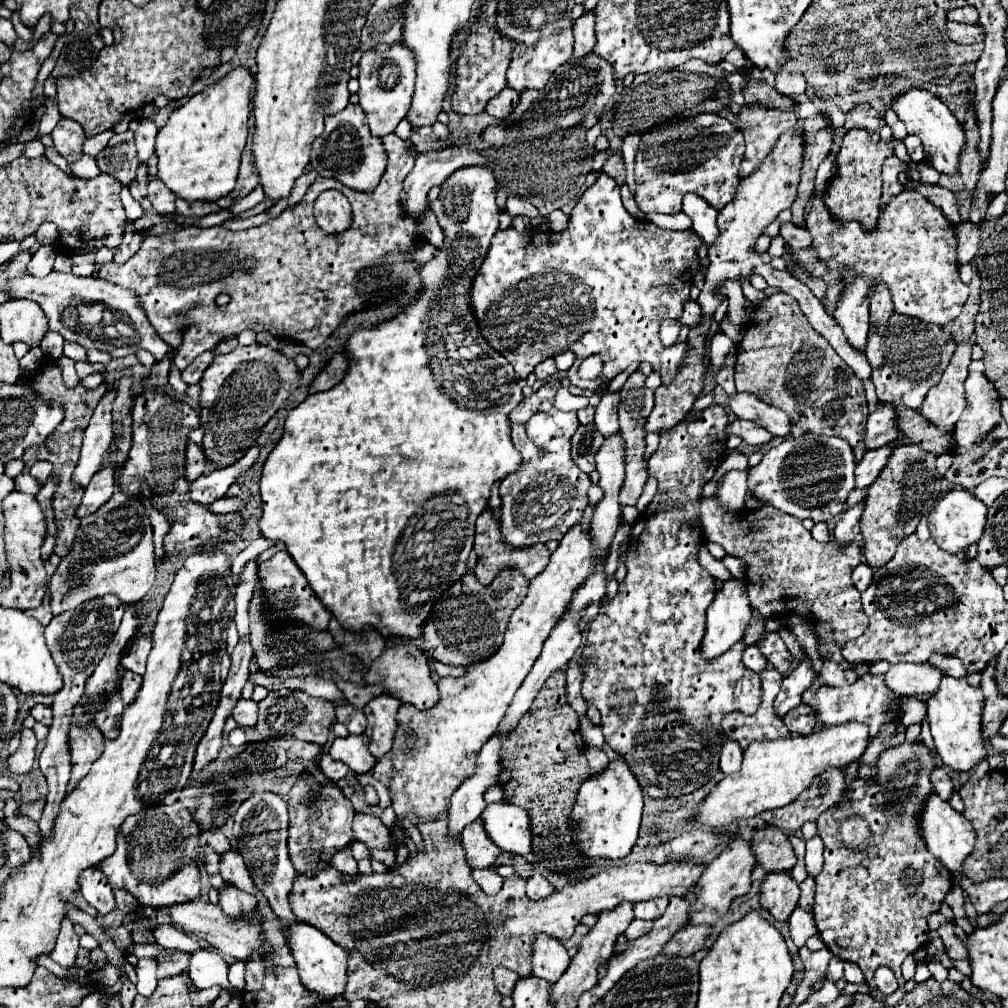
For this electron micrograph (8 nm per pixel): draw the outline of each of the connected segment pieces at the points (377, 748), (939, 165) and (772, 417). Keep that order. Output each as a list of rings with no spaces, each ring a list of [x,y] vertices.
[[[382,694],[364,706],[364,712],[368,718],[366,734],[370,736],[372,756],[380,758],[386,752],[390,752],[394,736],[396,736],[396,726],[398,726],[396,712],[400,706],[402,706],[402,702],[388,694]]]
[[[910,90],[896,96],[892,108],[906,124],[908,134],[914,134],[922,140],[926,160],[942,174],[956,174],[960,168],[960,150],[964,150],[964,130],[948,106],[928,90]]]
[[[738,392],[736,396],[730,396],[730,404],[728,408],[744,420],[752,420],[758,426],[766,428],[768,432],[772,432],[774,436],[786,438],[792,432],[792,418],[788,414],[784,414],[780,408],[768,406],[764,404],[760,398],[752,396],[752,394],[744,394]]]

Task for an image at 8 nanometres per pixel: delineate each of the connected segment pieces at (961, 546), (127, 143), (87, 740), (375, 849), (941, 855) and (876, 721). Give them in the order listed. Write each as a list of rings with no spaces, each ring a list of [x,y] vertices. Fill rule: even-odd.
[[[960,488],[944,494],[938,500],[936,508],[928,516],[928,528],[932,532],[932,538],[936,540],[936,544],[942,550],[946,550],[950,554],[964,552],[970,544],[978,544],[978,540],[984,532],[984,526],[986,526],[986,506],[984,506],[984,502],[980,502],[968,490],[960,490]]]
[[[130,130],[124,134],[114,134],[110,144],[96,156],[96,162],[104,174],[114,176],[122,186],[128,188],[140,164],[134,146],[134,134]]]
[[[78,704],[74,708],[72,714],[72,722],[70,722],[70,750],[72,750],[72,766],[76,770],[88,770],[84,766],[90,766],[96,758],[100,758],[100,750],[104,750],[104,736],[100,734],[100,730],[96,730],[96,726],[88,726],[88,728],[80,728],[78,726],[78,718],[84,714],[82,704]]]
[[[356,814],[352,828],[354,828],[356,840],[364,842],[370,848],[372,858],[380,860],[386,868],[394,868],[396,842],[390,834],[390,828],[384,826],[380,818],[368,816],[368,814]]]
[[[932,794],[926,800],[926,806],[924,806],[924,812],[922,812],[920,820],[922,820],[922,838],[926,840],[928,850],[950,872],[956,872],[960,876],[966,876],[964,870],[962,870],[962,864],[964,864],[964,858],[968,858],[968,854],[974,850],[974,842],[976,842],[976,834],[974,834],[972,824],[962,814],[958,814],[948,802],[940,800],[936,794]]]
[[[864,674],[860,680],[856,680],[850,686],[844,686],[844,688],[828,686],[822,678],[816,678],[816,682],[802,694],[802,702],[808,704],[810,708],[814,708],[818,718],[826,726],[836,726],[836,724],[846,724],[850,720],[856,720],[856,722],[862,722],[870,728],[870,736],[876,736],[882,724],[898,718],[902,700],[906,700],[906,698],[904,696],[894,696],[894,692],[888,690],[882,674],[876,674],[876,676],[874,674]]]

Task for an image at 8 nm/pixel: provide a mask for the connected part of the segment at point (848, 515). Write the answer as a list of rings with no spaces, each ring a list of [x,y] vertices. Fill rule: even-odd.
[[[856,504],[840,516],[840,520],[836,522],[836,530],[834,530],[834,538],[840,544],[854,540],[854,536],[860,532],[860,514],[862,512],[864,512],[864,504]]]

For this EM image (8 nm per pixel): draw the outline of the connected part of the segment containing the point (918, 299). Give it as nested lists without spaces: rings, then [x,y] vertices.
[[[904,190],[900,196],[892,198],[870,234],[866,234],[858,222],[836,222],[824,204],[812,206],[806,230],[814,236],[812,246],[818,250],[826,268],[846,278],[846,290],[836,306],[834,318],[854,350],[864,352],[868,342],[868,304],[876,280],[888,282],[896,312],[940,326],[952,322],[968,300],[970,288],[958,276],[956,230],[944,218],[942,210],[916,190]]]

